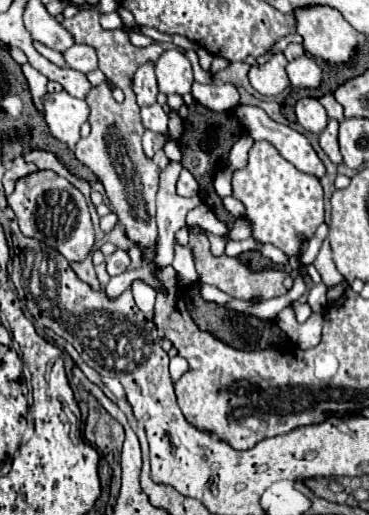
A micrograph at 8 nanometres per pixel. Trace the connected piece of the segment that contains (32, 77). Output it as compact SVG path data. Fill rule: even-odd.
M23 65L23 73L25 73L27 83L31 87L31 95L33 95L33 101L37 105L37 109L43 111L43 107L41 107L41 95L47 93L47 77L41 75L37 69L33 69L31 65Z

